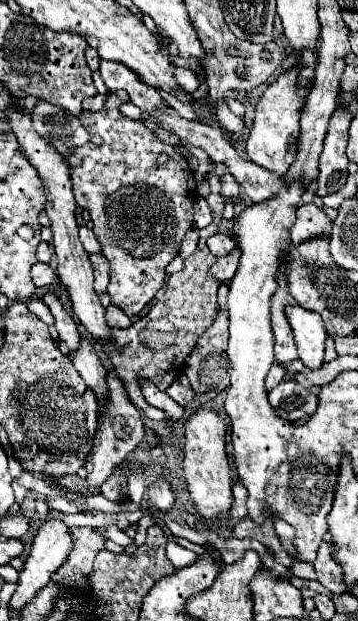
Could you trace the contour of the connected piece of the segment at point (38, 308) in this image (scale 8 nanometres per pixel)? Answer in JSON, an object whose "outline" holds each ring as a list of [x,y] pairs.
{"outline":[[[33,299],[33,301],[27,301],[27,309],[31,311],[31,313],[35,313],[37,317],[41,317],[43,321],[47,321],[49,325],[53,325],[53,315],[51,315],[51,311],[49,311],[49,307],[41,301],[41,299]]]}

